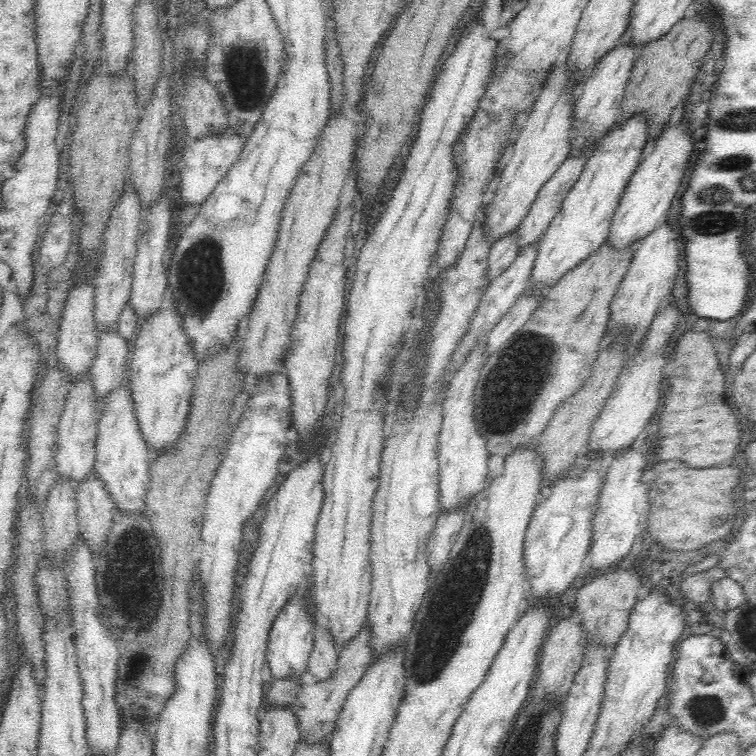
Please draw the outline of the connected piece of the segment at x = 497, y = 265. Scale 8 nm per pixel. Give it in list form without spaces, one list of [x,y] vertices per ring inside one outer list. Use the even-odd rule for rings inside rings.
[[[516,232],[500,239],[496,244],[490,247],[486,262],[486,282],[485,286],[498,279],[505,270],[510,268],[514,259],[518,256],[518,247],[516,247]]]

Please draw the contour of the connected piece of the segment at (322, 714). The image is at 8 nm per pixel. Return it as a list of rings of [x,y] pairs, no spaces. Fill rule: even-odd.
[[[365,624],[362,632],[359,632],[359,635],[356,635],[356,638],[352,639],[347,647],[339,652],[336,668],[326,680],[316,680],[309,673],[300,678],[300,690],[296,692],[296,700],[291,707],[294,715],[296,715],[296,721],[298,721],[300,741],[304,741],[306,745],[311,745],[330,739],[348,693],[365,675],[367,668],[371,665],[370,662],[372,662],[372,657],[370,657],[370,631],[368,631],[368,624]]]

